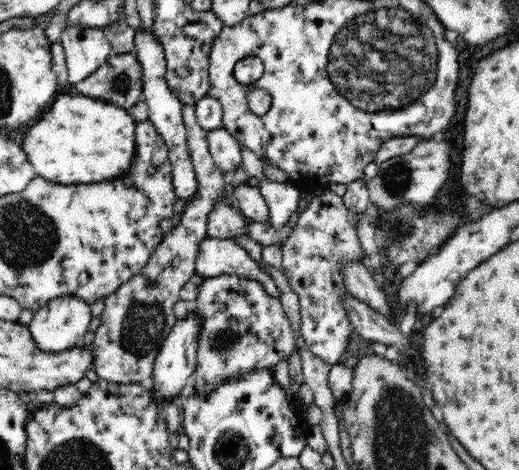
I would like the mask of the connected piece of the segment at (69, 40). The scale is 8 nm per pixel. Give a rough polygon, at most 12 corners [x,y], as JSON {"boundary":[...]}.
{"boundary":[[64,26],[68,85],[94,75],[114,54],[96,27]]}

